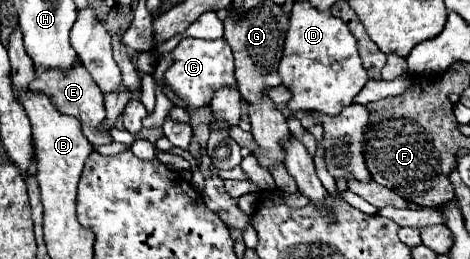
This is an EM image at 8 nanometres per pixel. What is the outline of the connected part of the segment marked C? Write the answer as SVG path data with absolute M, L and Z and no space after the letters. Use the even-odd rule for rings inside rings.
M183 37L179 45L171 51L171 57L173 63L165 71L163 79L175 91L175 95L185 103L185 107L199 109L203 105L209 105L215 91L219 91L221 87L237 89L237 81L233 75L233 55L225 39L205 41L205 39Z

